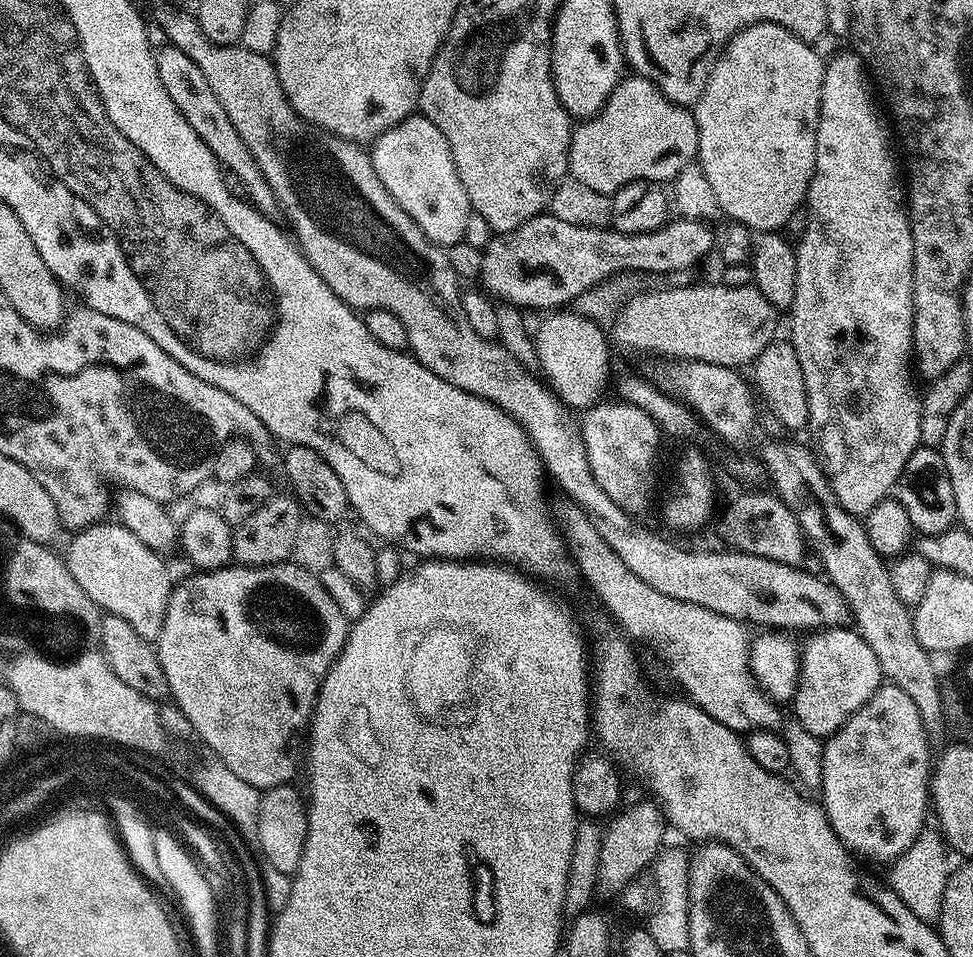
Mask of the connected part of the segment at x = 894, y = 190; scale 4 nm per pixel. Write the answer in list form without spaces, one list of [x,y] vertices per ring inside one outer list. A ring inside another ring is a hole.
[[[855,50],[840,52],[833,60],[824,65],[822,78],[822,98],[820,99],[820,117],[816,127],[816,169],[808,187],[806,205],[809,220],[805,236],[795,245],[796,250],[796,289],[794,302],[790,309],[792,315],[792,336],[790,342],[798,354],[798,362],[802,365],[802,374],[806,382],[806,398],[808,399],[808,428],[812,432],[811,443],[819,459],[820,466],[828,477],[838,502],[851,516],[863,517],[878,502],[889,499],[888,492],[897,487],[900,475],[920,443],[920,402],[921,393],[916,392],[914,377],[914,357],[912,355],[912,339],[914,338],[914,302],[912,301],[912,275],[914,274],[914,238],[912,224],[908,220],[909,207],[906,203],[906,184],[902,179],[902,168],[896,165],[898,152],[892,149],[894,132],[889,121],[880,117],[881,105],[874,95],[874,84],[864,59]]]

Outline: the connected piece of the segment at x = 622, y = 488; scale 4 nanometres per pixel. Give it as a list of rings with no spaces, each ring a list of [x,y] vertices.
[[[597,403],[583,413],[584,445],[592,458],[596,481],[618,506],[629,514],[637,514],[648,504],[656,484],[656,463],[660,460],[662,433],[656,421],[629,404]]]

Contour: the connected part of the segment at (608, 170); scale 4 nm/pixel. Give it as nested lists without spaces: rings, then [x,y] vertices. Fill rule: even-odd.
[[[628,74],[614,86],[599,112],[581,119],[573,127],[568,170],[571,179],[582,186],[611,196],[635,180],[671,182],[697,156],[695,115],[685,105],[666,98],[654,81]]]

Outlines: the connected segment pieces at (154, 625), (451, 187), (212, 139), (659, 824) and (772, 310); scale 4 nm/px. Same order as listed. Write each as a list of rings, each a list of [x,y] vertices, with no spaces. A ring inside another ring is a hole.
[[[101,522],[81,528],[68,544],[66,563],[74,582],[86,590],[97,608],[109,616],[124,618],[149,642],[159,641],[166,618],[168,599],[174,587],[174,579],[164,565],[165,558],[151,549],[119,522]]]
[[[413,114],[398,122],[390,130],[382,133],[371,145],[370,155],[372,165],[382,178],[382,186],[390,190],[394,202],[414,218],[418,230],[430,238],[430,242],[439,244],[441,248],[447,250],[452,244],[459,244],[466,234],[466,218],[470,211],[466,190],[462,190],[462,178],[458,178],[458,170],[454,166],[454,154],[450,154],[450,142],[446,142],[446,134],[434,126],[424,116]]]
[[[165,43],[163,47],[161,52],[159,49],[155,53],[155,58],[158,78],[162,86],[166,86],[166,94],[170,94],[174,106],[182,110],[182,118],[186,118],[186,122],[194,126],[194,134],[198,134],[198,138],[202,138],[202,142],[210,146],[210,154],[214,154],[214,158],[220,161],[231,175],[232,172],[236,175],[237,182],[248,191],[246,193],[248,203],[253,208],[257,208],[263,216],[275,217],[278,205],[274,190],[270,190],[270,182],[266,182],[254,154],[250,154],[246,142],[242,142],[238,130],[234,130],[234,122],[230,122],[222,102],[218,102],[218,97],[215,96],[210,82],[206,79],[206,74],[202,74],[202,70],[198,70],[198,65],[173,44]]]
[[[645,798],[639,804],[621,807],[607,821],[607,824],[602,832],[602,854],[598,862],[598,878],[600,879],[598,888],[601,893],[604,891],[620,894],[639,877],[636,875],[644,867],[647,869],[656,860],[665,847],[664,809],[651,799]]]
[[[716,282],[692,284],[689,288],[664,288],[661,292],[638,292],[629,295],[615,313],[617,316],[612,324],[612,332],[610,328],[610,344],[615,351],[617,348],[620,352],[653,352],[656,356],[668,356],[664,358],[710,362],[714,366],[740,370],[743,369],[743,364],[751,365],[777,335],[778,309],[766,302],[766,294],[762,294],[752,284],[726,286],[722,282]]]

